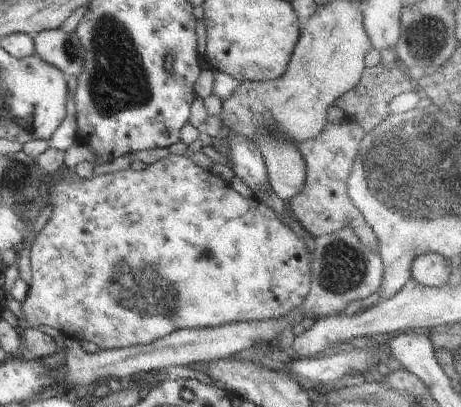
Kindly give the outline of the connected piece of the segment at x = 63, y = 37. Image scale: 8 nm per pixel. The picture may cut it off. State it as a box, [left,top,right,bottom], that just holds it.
[33,30,85,80]

